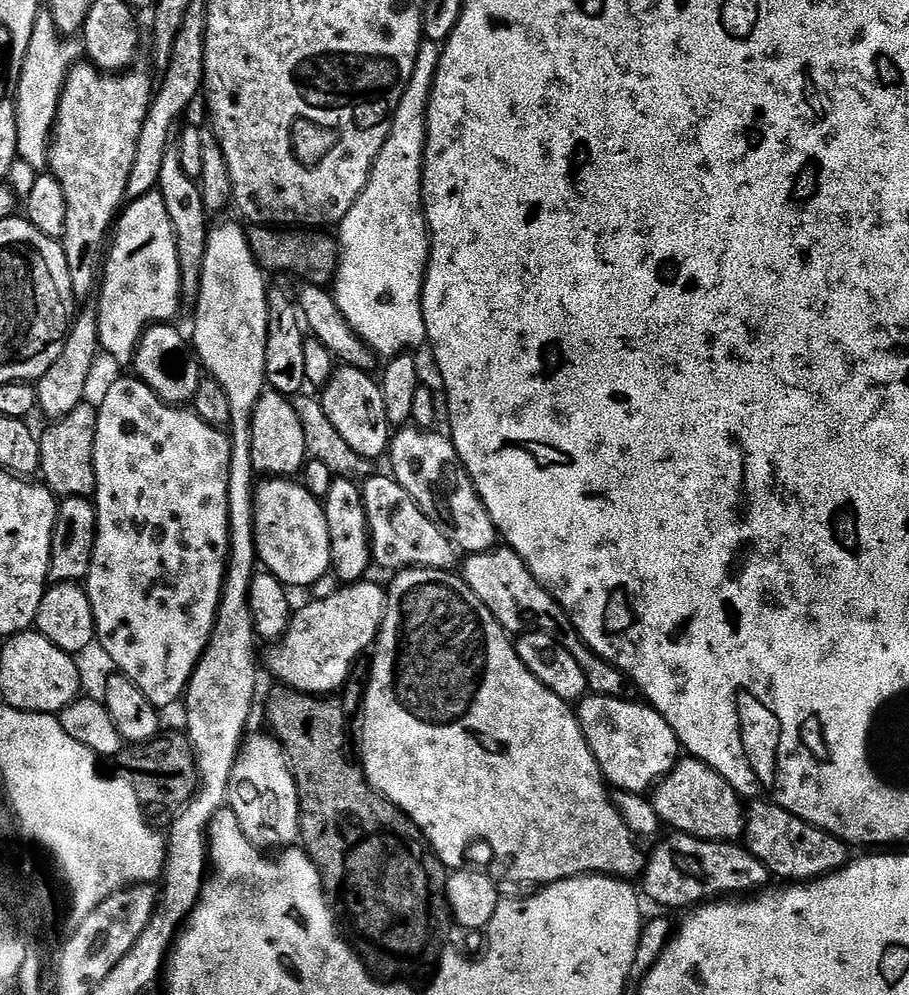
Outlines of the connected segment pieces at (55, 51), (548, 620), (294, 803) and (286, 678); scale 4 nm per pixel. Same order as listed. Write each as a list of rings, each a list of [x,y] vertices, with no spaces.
[[[42,10],[35,19],[30,45],[26,50],[26,58],[23,59],[16,98],[17,157],[26,161],[37,172],[47,169],[51,132],[55,125],[57,106],[60,105],[64,77],[67,76],[67,65],[63,65],[61,60],[61,41],[63,42],[62,35],[55,26],[53,16],[48,10]]]
[[[507,546],[497,547],[495,550],[480,555],[469,555],[462,569],[464,581],[482,598],[482,602],[494,614],[496,621],[503,626],[509,634],[523,634],[539,630],[550,634],[586,670],[589,689],[595,695],[609,696],[610,698],[625,699],[629,695],[630,681],[623,672],[619,672],[609,660],[603,660],[598,653],[593,652],[591,646],[576,633],[572,620],[558,601],[547,592],[534,578],[528,569],[528,564],[520,555]]]
[[[251,733],[243,742],[229,782],[228,804],[247,840],[261,850],[293,847],[302,836],[302,801],[283,744],[277,737]]]
[[[364,578],[359,583],[345,584],[330,597],[321,600],[309,599],[310,602],[305,608],[295,609],[282,642],[277,643],[273,647],[277,648],[268,656],[268,668],[280,679],[277,681],[283,682],[287,687],[301,694],[336,694],[332,692],[338,691],[347,682],[356,659],[375,645],[388,605],[387,591],[383,587],[379,588],[378,585],[371,584],[369,580]]]

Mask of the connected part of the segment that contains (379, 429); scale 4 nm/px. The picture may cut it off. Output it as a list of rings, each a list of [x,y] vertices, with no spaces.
[[[337,367],[322,389],[322,403],[326,418],[334,422],[334,430],[342,434],[350,450],[376,462],[380,455],[381,459],[389,451],[394,428],[386,418],[386,402],[382,398],[379,383],[370,377],[367,371],[360,368]]]

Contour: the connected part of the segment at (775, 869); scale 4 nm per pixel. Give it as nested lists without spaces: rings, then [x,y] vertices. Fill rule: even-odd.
[[[760,798],[746,808],[746,847],[754,858],[765,864],[780,882],[807,882],[829,876],[843,868],[850,859],[849,845],[834,834],[815,828],[810,822],[790,814],[780,804]]]

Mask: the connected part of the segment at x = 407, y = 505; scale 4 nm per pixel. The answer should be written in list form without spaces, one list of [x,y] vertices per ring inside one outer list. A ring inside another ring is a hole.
[[[373,474],[363,481],[365,514],[369,524],[369,538],[372,547],[372,560],[384,568],[443,568],[452,570],[457,567],[458,549],[452,544],[430,517],[402,490],[402,486],[391,475]]]

